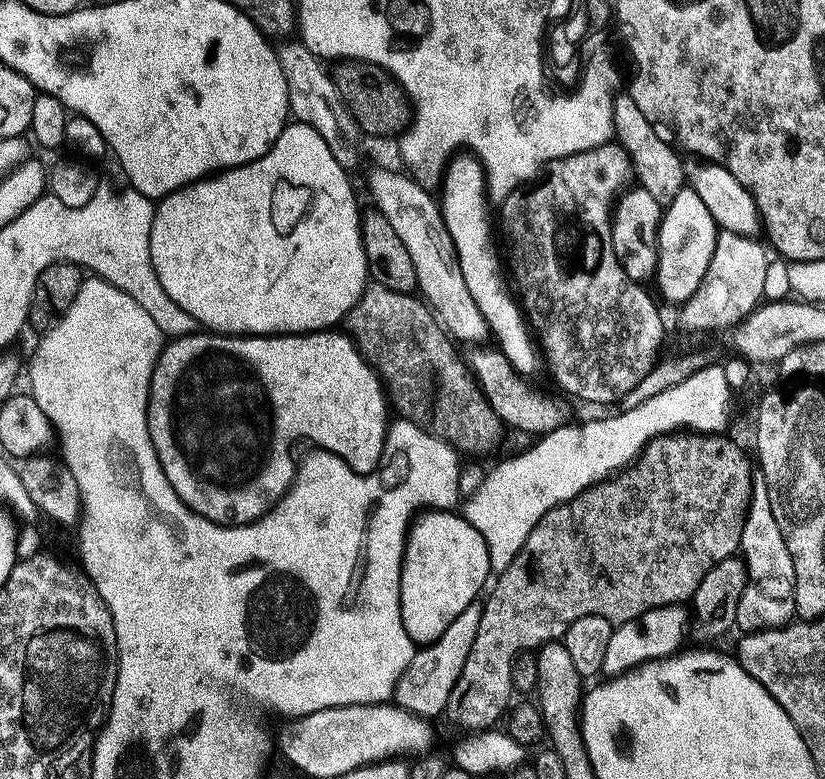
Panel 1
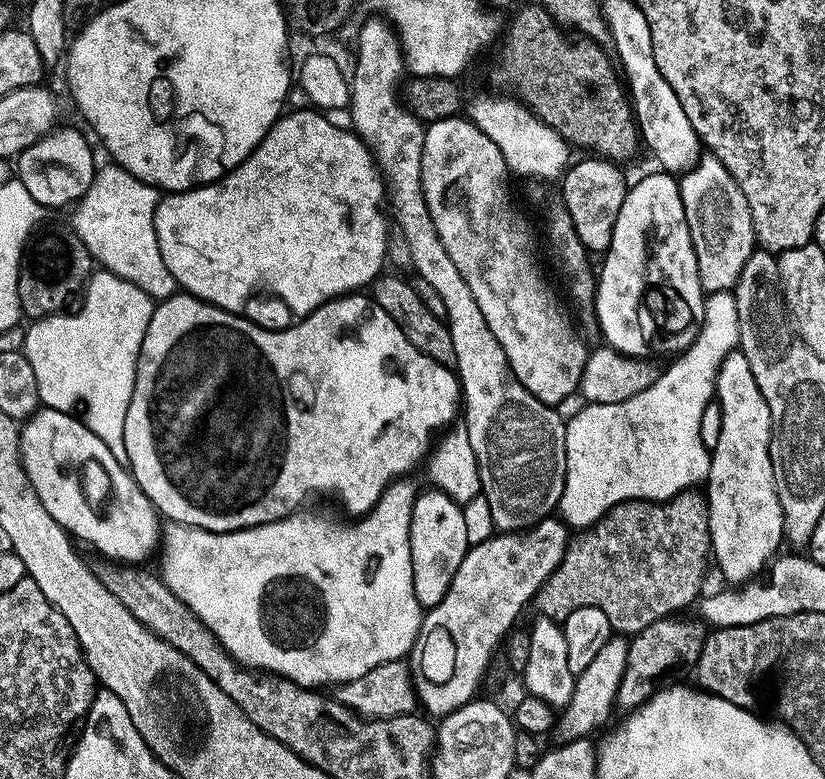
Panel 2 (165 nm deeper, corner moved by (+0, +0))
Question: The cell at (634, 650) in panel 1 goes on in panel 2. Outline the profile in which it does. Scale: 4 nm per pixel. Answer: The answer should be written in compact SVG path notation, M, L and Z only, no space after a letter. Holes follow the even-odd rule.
M614 636L598 657L594 658L593 665L577 677L574 696L556 722L556 733L553 738L555 737L554 744L557 747L589 739L594 735L592 733L611 718L612 712L615 713L617 694L628 669L630 649L629 641L625 637Z

